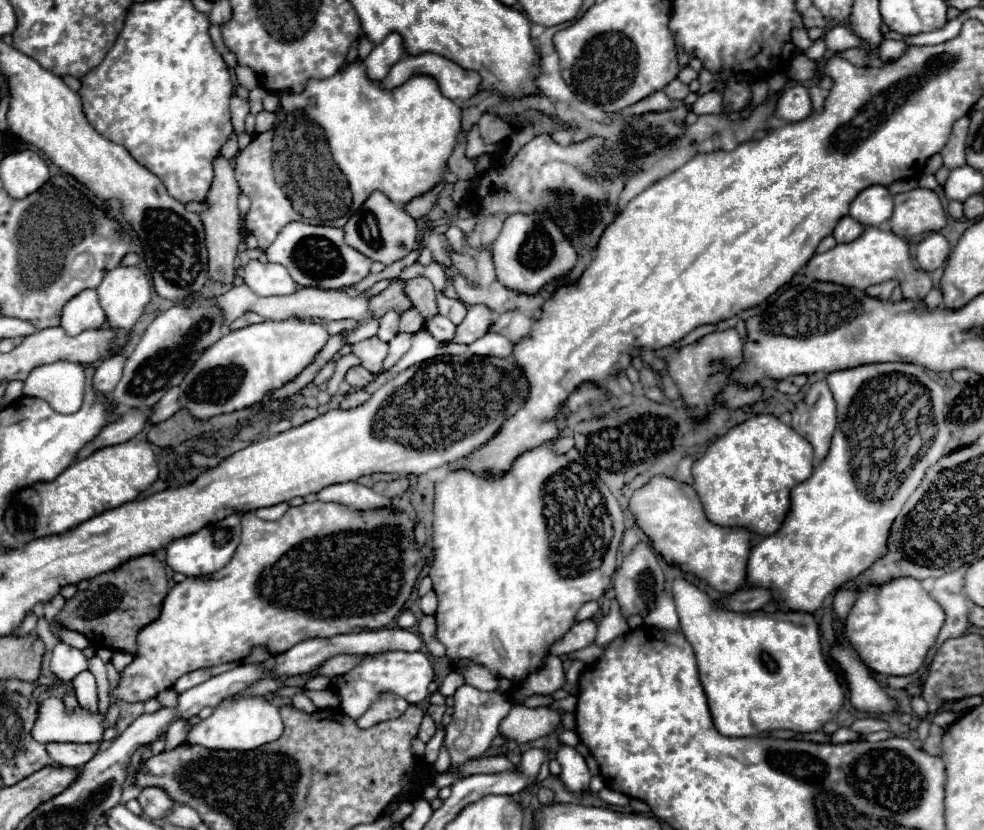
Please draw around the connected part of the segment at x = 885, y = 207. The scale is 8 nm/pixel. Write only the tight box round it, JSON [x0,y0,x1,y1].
[850,186,894,226]

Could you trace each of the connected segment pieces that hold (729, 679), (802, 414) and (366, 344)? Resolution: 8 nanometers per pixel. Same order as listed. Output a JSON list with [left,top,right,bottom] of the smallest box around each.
[[672,578,844,738],[792,380,836,462],[352,336,388,374]]

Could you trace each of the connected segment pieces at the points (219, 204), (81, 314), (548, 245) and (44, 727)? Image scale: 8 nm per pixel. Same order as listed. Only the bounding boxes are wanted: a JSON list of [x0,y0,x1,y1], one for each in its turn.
[[202,156,242,284],[60,290,106,336],[490,212,576,294],[32,698,104,744]]

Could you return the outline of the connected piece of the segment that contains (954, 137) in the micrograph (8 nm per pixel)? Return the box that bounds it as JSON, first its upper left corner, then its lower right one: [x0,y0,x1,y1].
[940,118,968,168]

